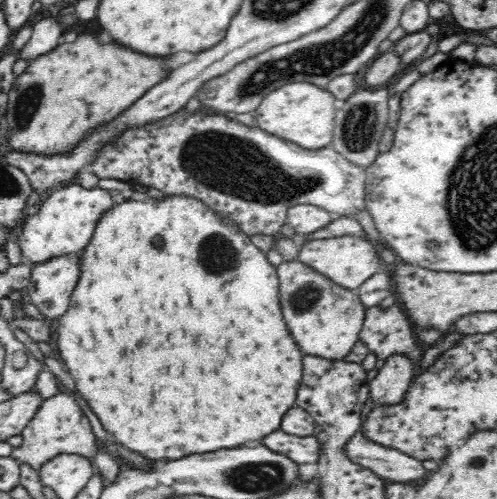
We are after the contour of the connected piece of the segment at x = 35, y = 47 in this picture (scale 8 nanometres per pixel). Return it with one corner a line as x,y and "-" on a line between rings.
43,17
32,23
32,36
17,57
33,60
38,55
48,53
58,45
58,38
64,35
64,30
59,18

